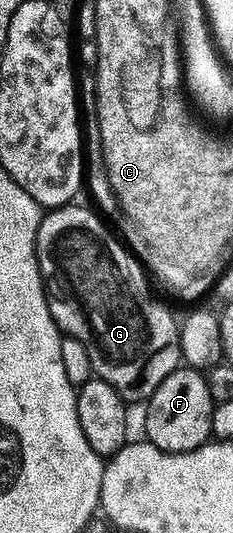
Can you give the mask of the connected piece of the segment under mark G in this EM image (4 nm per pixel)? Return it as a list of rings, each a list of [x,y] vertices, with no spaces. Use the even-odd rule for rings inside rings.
[[[78,204],[49,210],[43,216],[36,235],[36,255],[42,281],[46,284],[48,311],[52,311],[52,319],[65,336],[76,338],[87,348],[95,378],[110,383],[126,403],[145,403],[156,387],[160,387],[160,383],[164,383],[164,379],[183,364],[179,322],[176,317],[174,321],[164,302],[154,298],[150,290],[152,281],[142,262],[110,229],[111,234],[106,230],[107,222],[93,208],[85,209]]]

